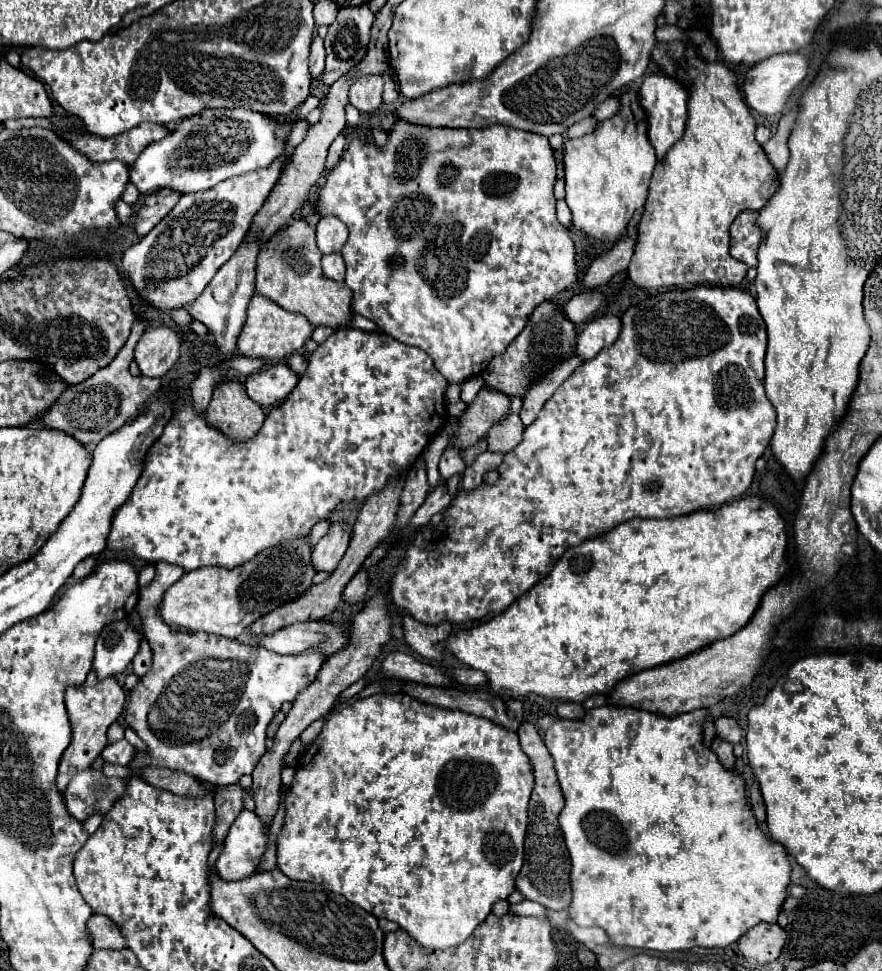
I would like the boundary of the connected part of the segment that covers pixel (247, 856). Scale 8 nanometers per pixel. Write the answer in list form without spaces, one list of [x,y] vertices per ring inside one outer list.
[[[242,810],[228,830],[224,850],[216,860],[216,870],[224,880],[244,880],[258,870],[260,858],[266,850],[268,834],[256,814]]]

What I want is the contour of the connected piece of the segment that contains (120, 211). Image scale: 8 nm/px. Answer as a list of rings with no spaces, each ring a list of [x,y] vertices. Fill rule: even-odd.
[[[116,200],[116,202],[114,202],[114,210],[116,210],[120,222],[122,222],[122,224],[128,224],[128,220],[130,220],[130,216],[132,216],[132,208],[130,208],[124,200]]]

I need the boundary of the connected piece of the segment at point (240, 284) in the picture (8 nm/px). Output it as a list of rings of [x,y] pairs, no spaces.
[[[246,234],[242,244],[238,246],[238,250],[228,260],[228,264],[224,264],[220,268],[220,272],[216,272],[216,276],[210,280],[208,288],[194,300],[194,304],[190,308],[192,318],[202,322],[208,328],[208,332],[212,334],[214,348],[220,356],[220,362],[228,360],[236,352],[236,340],[238,340],[238,334],[242,332],[242,326],[246,320],[246,306],[248,306],[250,298],[254,296],[258,252],[260,252],[260,244],[256,242],[256,238]]]

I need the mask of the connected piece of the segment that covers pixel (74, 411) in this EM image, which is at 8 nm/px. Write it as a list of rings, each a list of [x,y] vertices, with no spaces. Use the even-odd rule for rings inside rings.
[[[136,318],[130,338],[126,346],[118,352],[118,356],[102,370],[98,370],[94,376],[86,378],[84,382],[76,386],[68,386],[66,392],[60,394],[60,398],[40,416],[40,422],[46,428],[62,430],[68,436],[76,438],[80,444],[84,444],[86,450],[92,450],[104,436],[116,432],[122,428],[128,420],[128,416],[138,414],[138,408],[147,402],[152,396],[156,395],[161,388],[162,380],[160,378],[146,378],[146,376],[132,376],[130,374],[130,362],[132,362],[132,346],[136,346],[138,338],[146,330],[146,324]],[[132,376],[132,378],[128,378]],[[132,408],[132,410],[128,410]],[[132,412],[132,414],[128,414]]]

